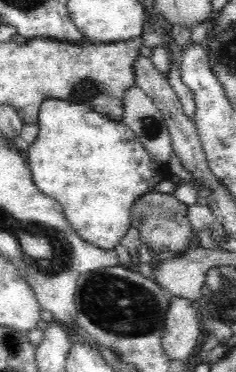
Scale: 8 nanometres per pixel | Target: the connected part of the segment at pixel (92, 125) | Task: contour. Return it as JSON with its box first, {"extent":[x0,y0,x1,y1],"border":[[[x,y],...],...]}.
{"extent":[25,99,171,251],"border":[[[47,99],[41,103],[40,112],[37,117],[38,135],[37,139],[30,144],[30,148],[25,152],[26,163],[29,164],[30,171],[32,172],[32,180],[37,186],[39,192],[42,195],[53,199],[55,203],[61,204],[62,211],[65,213],[65,218],[69,221],[69,224],[73,227],[73,230],[77,231],[77,234],[85,241],[93,244],[97,248],[109,251],[115,249],[117,244],[120,244],[121,238],[131,227],[131,207],[133,204],[141,198],[141,196],[147,194],[153,190],[160,182],[165,179],[169,179],[171,174],[166,167],[159,167],[157,163],[154,163],[147,155],[146,151],[142,147],[141,140],[138,140],[138,136],[135,132],[128,128],[122,121],[120,123],[113,122],[110,118],[107,118],[97,112],[93,111],[93,107],[86,104],[71,103],[61,99]]]}

